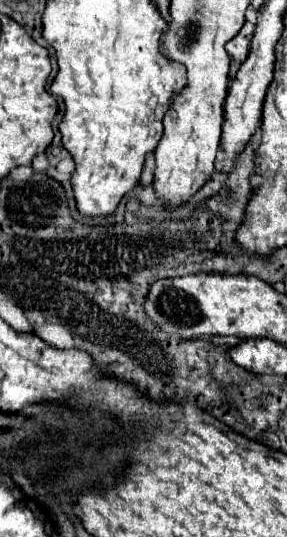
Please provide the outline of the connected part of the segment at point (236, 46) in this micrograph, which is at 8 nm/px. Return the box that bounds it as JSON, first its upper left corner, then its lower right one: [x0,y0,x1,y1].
[226,22,254,62]

